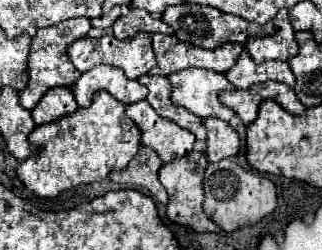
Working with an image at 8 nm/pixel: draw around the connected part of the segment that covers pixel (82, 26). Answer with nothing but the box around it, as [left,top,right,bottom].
[19,17,91,109]

